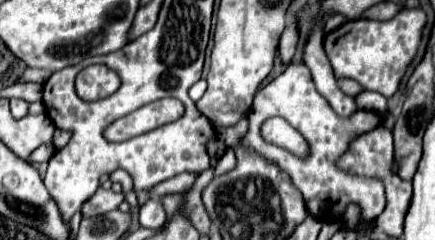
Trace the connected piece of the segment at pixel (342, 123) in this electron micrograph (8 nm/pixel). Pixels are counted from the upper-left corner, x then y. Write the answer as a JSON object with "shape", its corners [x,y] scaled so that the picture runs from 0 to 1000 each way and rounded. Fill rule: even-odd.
{"shape":[[[664,267],[651,308],[641,308],[614,367],[595,375],[586,392],[577,467],[572,467],[572,550],[559,583],[563,608],[582,617],[586,633],[600,633],[614,667],[628,667],[637,692],[655,700],[674,750],[674,767],[692,792],[710,892],[724,900],[738,925],[775,925],[793,883],[752,883],[761,858],[798,867],[802,850],[821,850],[830,867],[830,917],[862,925],[867,900],[885,875],[885,775],[871,742],[844,742],[844,733],[816,733],[775,692],[779,658],[802,625],[802,600],[848,550],[876,525],[876,475],[825,458],[811,467],[802,492],[775,483],[756,425],[729,383],[724,342],[715,325],[715,292],[701,267]],[[646,483],[655,492],[710,600],[710,642],[701,658],[674,650],[655,617],[637,617],[632,600],[618,600],[600,567],[600,525],[614,492]]]}

